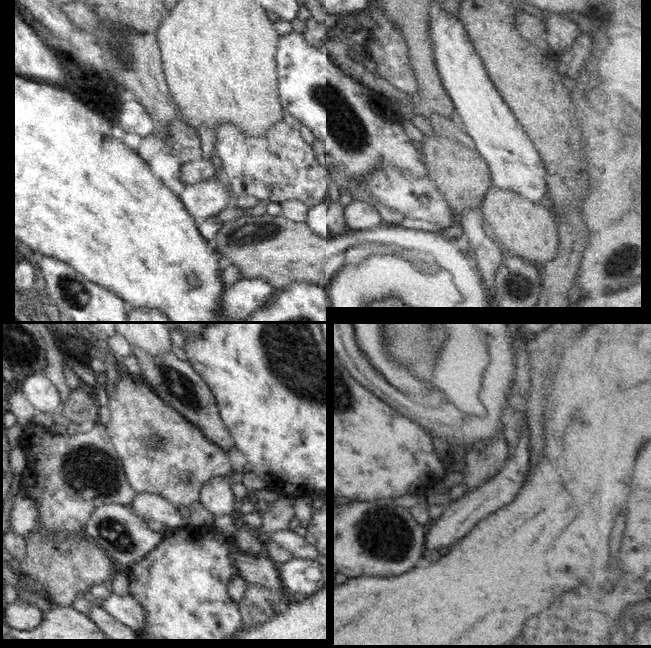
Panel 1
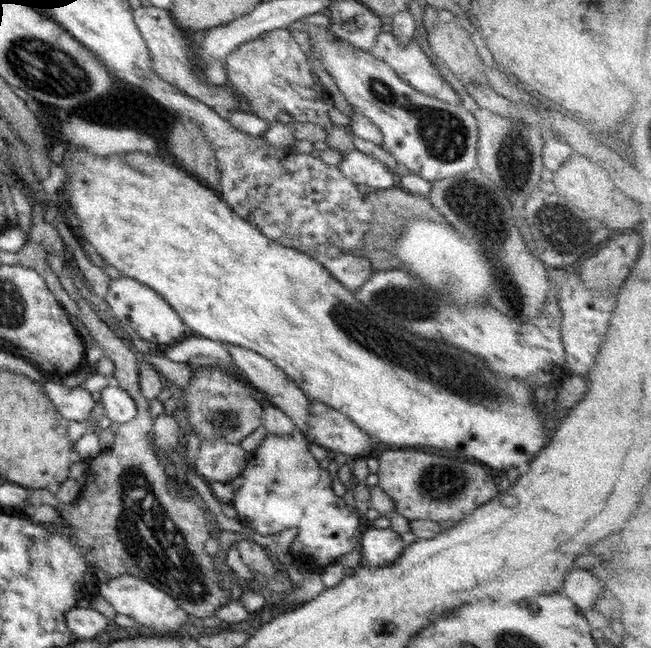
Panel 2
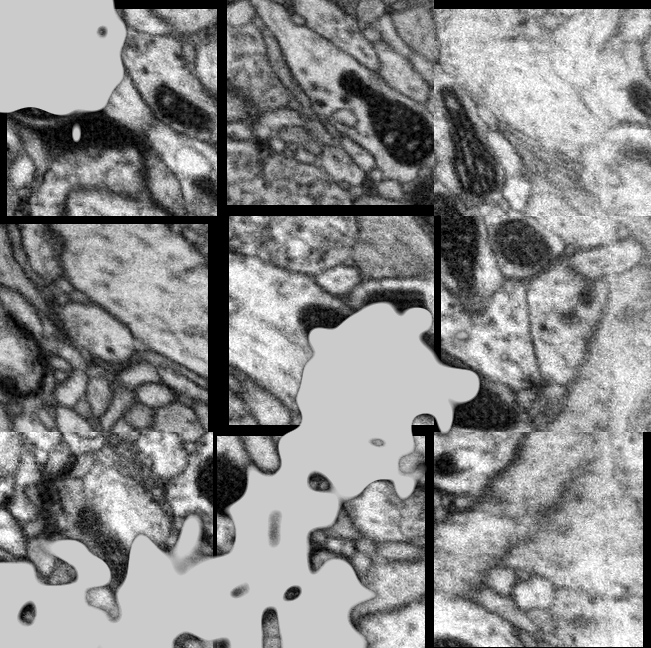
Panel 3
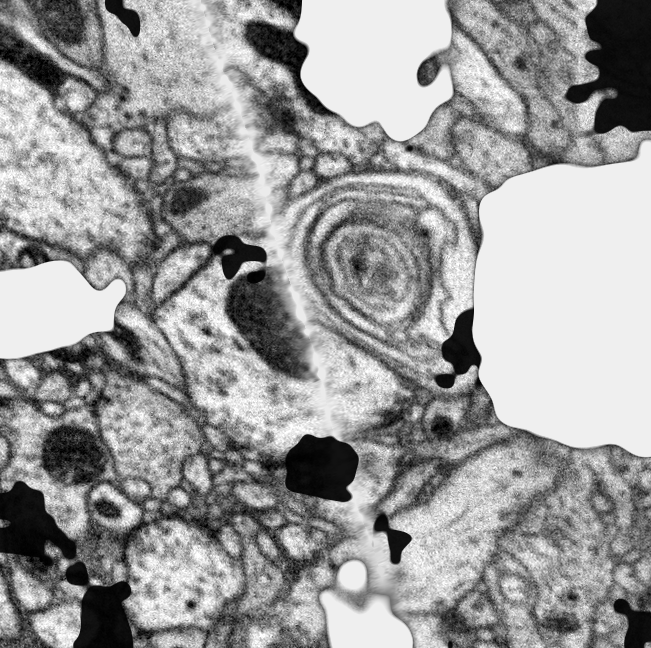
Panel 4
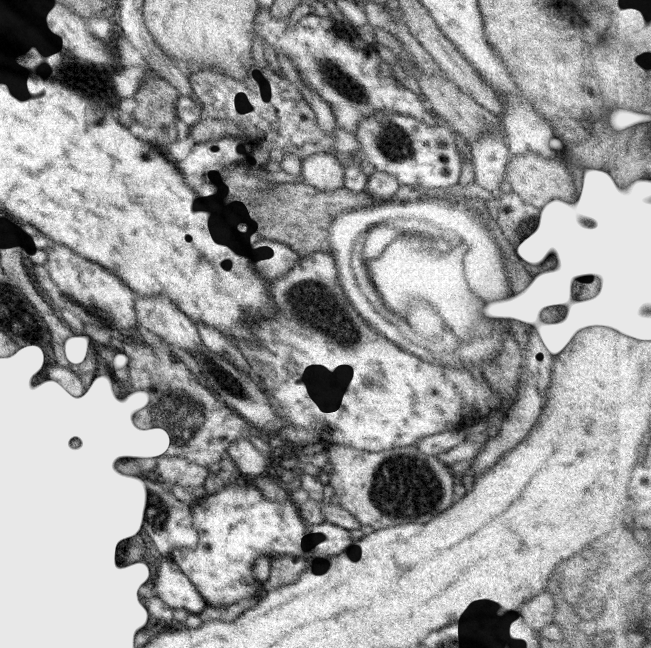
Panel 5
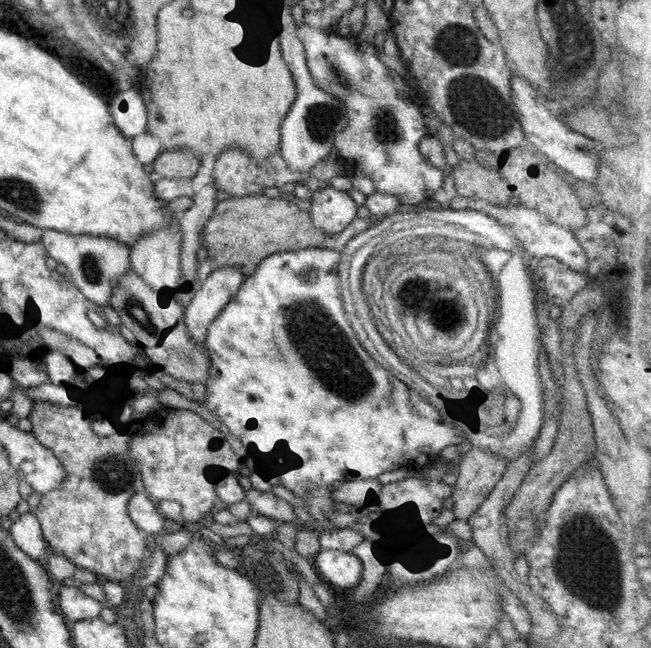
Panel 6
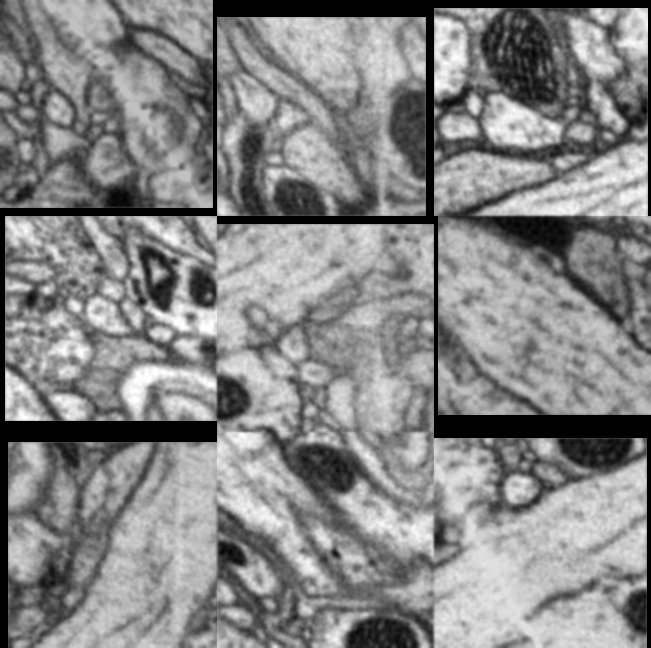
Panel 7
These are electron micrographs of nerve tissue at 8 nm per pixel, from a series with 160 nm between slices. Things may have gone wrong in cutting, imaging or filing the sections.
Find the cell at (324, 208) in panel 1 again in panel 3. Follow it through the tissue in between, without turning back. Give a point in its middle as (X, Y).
(342, 169)

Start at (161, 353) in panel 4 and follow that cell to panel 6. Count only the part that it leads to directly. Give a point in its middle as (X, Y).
(157, 320)

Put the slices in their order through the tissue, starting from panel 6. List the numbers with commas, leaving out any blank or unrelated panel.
6, 4, 1, 5, 7, 2, 3

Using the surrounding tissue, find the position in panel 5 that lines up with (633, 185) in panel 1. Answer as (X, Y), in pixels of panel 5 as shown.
(647, 132)

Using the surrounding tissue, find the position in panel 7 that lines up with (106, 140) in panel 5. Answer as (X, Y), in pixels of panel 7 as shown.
(534, 273)

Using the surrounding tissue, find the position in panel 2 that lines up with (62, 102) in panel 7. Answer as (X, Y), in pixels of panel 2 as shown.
(111, 393)

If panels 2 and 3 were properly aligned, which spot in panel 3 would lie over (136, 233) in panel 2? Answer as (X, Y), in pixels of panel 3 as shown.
(82, 250)

